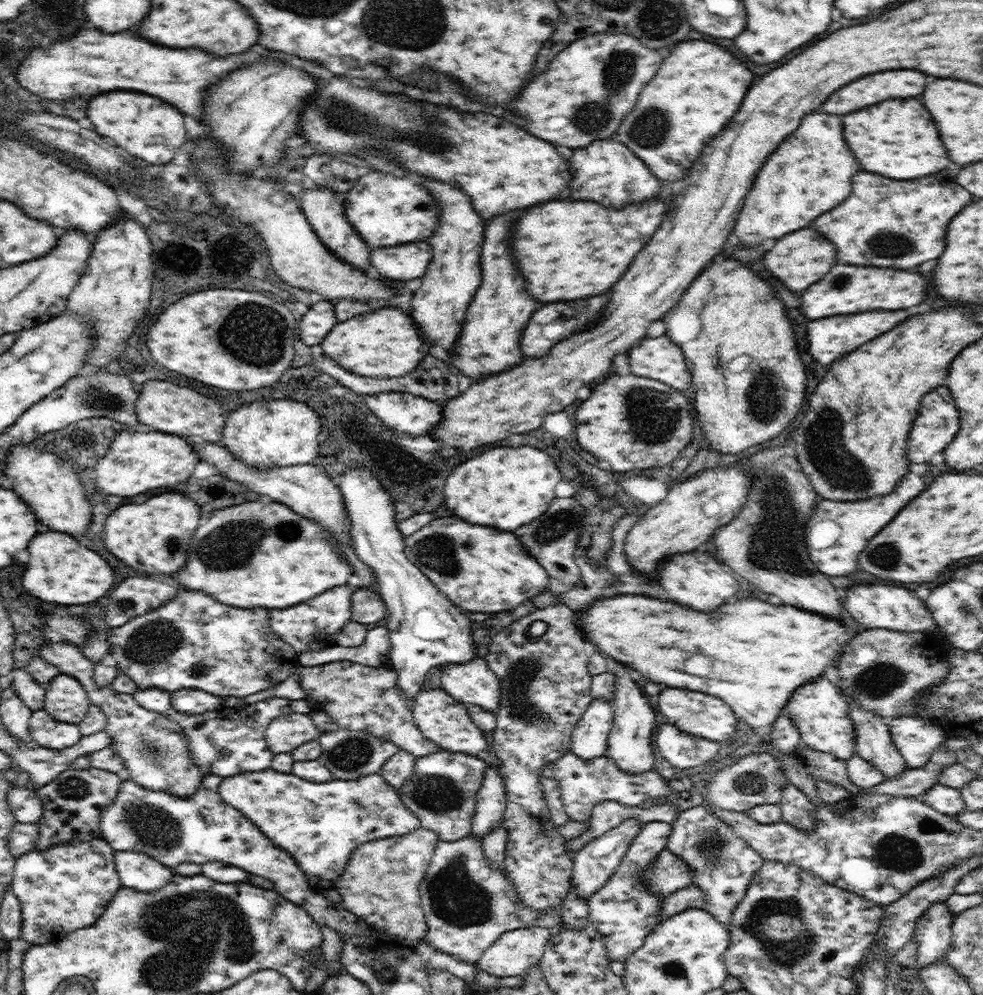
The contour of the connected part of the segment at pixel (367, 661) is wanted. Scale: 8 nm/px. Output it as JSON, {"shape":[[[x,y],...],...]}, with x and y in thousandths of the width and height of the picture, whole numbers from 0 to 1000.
{"shape":[[[386,626],[373,635],[370,647],[363,650],[349,650],[338,648],[328,651],[323,655],[304,657],[303,665],[309,670],[321,670],[329,667],[356,663],[374,670],[396,669],[397,640],[396,633],[391,627]]]}

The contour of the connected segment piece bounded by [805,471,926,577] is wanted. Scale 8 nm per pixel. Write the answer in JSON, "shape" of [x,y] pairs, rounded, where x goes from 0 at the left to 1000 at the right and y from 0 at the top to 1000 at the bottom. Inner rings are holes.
{"shape":[[[927,473],[916,481],[905,496],[895,501],[884,501],[870,504],[838,503],[831,505],[830,515],[826,515],[824,525],[820,527],[820,551],[824,563],[832,569],[832,573],[842,580],[861,579],[865,575],[875,573],[875,555],[893,537],[928,501],[932,501],[942,488],[940,483]]]}

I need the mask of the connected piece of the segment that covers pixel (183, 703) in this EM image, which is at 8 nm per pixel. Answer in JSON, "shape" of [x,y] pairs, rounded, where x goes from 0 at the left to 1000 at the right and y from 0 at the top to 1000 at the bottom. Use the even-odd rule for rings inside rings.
{"shape":[[[199,692],[177,694],[174,704],[176,714],[189,719],[208,718],[228,711],[227,701]]]}

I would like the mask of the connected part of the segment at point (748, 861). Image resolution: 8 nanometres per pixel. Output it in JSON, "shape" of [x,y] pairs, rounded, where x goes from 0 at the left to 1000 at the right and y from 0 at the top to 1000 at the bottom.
{"shape":[[[715,809],[694,815],[683,829],[685,833],[679,853],[699,866],[706,877],[705,887],[717,896],[715,914],[742,935],[745,916],[758,902],[765,881],[773,874],[777,862],[763,852],[739,825]]]}

